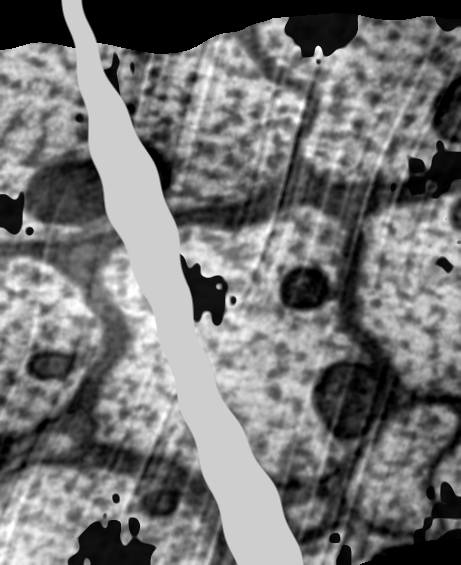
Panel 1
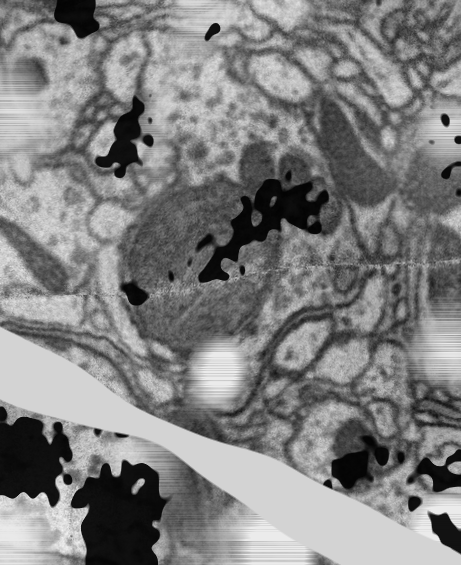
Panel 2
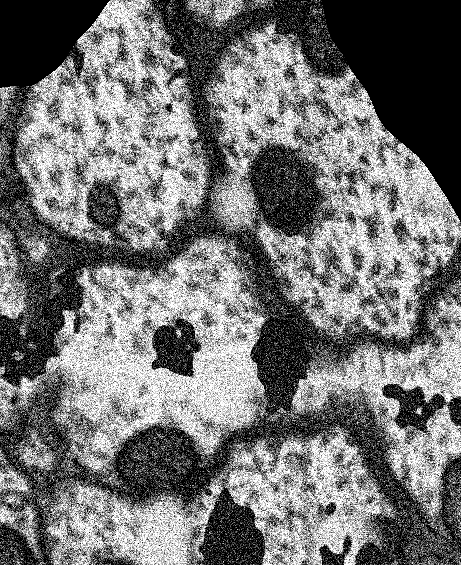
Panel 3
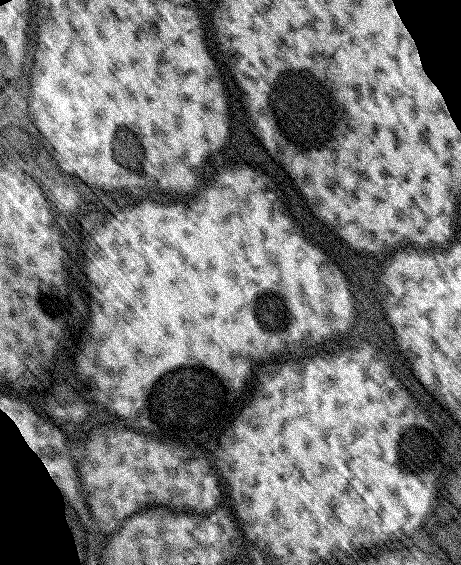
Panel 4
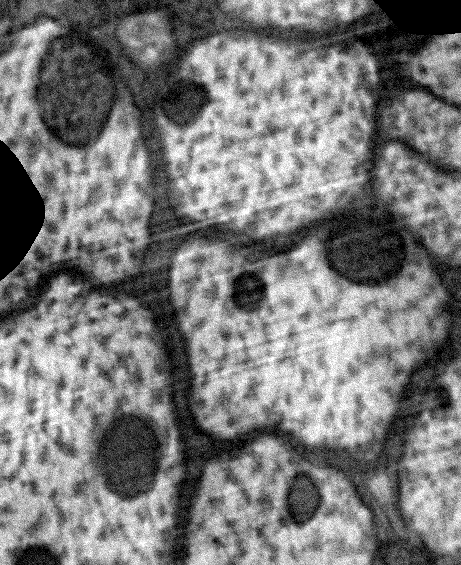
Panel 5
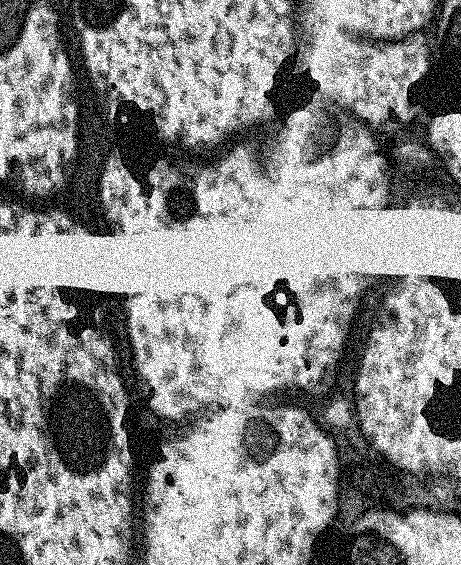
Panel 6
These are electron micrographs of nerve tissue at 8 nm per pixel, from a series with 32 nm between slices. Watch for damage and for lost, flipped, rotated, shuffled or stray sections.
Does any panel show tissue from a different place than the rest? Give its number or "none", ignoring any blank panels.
2

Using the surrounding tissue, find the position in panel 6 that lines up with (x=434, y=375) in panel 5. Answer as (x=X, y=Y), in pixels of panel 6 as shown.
(x=380, y=298)

